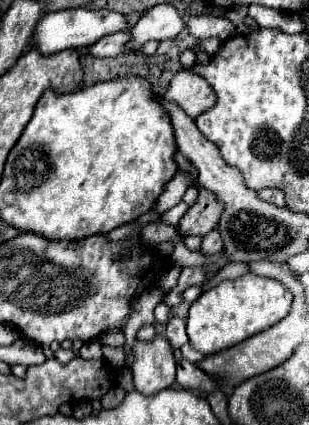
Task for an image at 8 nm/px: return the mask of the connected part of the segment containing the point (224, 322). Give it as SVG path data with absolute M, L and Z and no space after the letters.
M247 274L237 280L223 280L215 288L205 290L189 308L187 316L187 336L193 350L209 356L229 346L239 344L241 340L271 328L281 322L291 312L293 296L277 280L263 278L257 274Z

